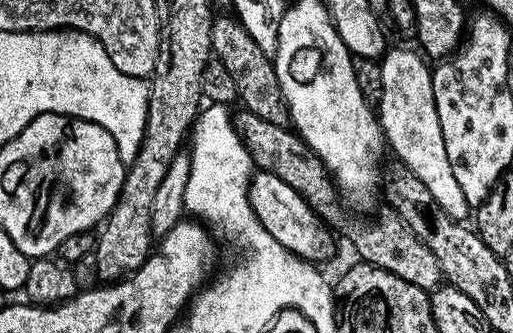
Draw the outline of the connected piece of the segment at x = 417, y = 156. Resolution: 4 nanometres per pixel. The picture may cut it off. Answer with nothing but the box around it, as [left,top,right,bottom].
[379,49,471,220]

